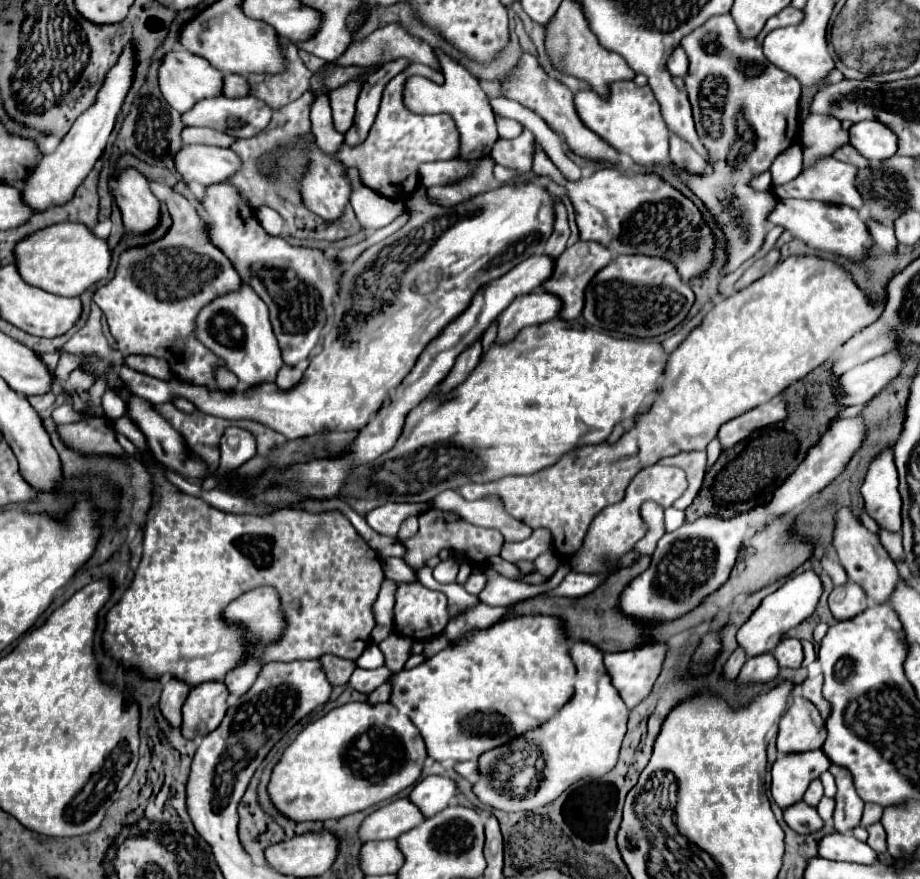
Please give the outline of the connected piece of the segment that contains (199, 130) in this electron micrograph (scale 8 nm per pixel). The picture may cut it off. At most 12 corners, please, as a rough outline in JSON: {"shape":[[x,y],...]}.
{"shape":[[185,127],[183,143],[229,147],[235,139],[207,127]]}

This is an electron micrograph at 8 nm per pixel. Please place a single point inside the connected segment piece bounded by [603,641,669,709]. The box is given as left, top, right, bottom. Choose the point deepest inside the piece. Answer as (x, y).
(633, 672)

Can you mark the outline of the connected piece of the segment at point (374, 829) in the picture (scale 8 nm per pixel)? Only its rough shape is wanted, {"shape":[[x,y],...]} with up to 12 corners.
{"shape":[[395,799],[363,819],[363,843],[397,839],[425,817]]}

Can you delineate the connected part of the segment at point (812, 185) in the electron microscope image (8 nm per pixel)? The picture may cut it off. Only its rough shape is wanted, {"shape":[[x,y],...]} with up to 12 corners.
{"shape":[[821,159],[773,187],[779,199],[863,207],[857,167]]}

